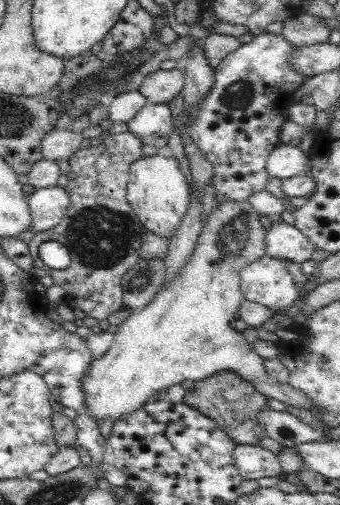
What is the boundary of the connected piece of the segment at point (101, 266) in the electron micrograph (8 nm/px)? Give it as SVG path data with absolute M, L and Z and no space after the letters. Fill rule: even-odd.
M126 131L110 134L98 146L74 152L69 159L71 170L65 186L71 200L65 217L52 229L36 234L28 244L35 266L46 270L55 284L66 290L66 304L98 321L124 309L121 278L141 258L140 248L146 230L128 202L127 184L131 165L143 156L142 145L134 134ZM48 240L56 240L68 249L71 260L68 268L51 269L39 257L40 244Z

